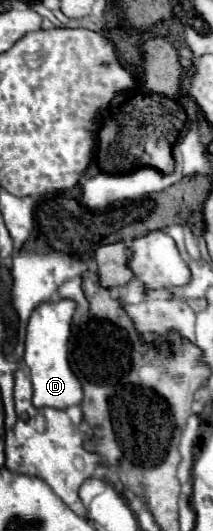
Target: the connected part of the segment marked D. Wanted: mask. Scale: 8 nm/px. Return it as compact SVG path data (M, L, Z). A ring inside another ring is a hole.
M58 299L56 303L54 301L44 301L38 305L38 309L32 311L32 317L28 321L28 335L26 335L26 365L30 369L30 381L32 381L32 405L34 407L54 407L54 409L68 409L70 405L80 405L82 401L82 385L78 381L78 377L74 375L74 371L70 369L70 361L68 361L68 341L70 341L70 335L72 335L72 323L74 323L74 313L76 313L76 303L72 299Z

